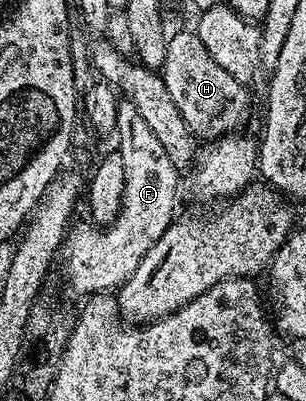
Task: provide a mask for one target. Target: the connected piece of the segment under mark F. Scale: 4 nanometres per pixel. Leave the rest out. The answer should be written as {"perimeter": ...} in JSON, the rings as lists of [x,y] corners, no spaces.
{"perimeter":[[[126,98],[118,101],[117,120],[114,135],[119,138],[117,150],[121,154],[121,163],[125,166],[125,194],[121,202],[121,210],[112,224],[106,226],[96,226],[94,223],[76,223],[70,229],[69,239],[65,244],[65,256],[67,252],[67,280],[71,283],[71,288],[75,292],[82,294],[103,294],[106,288],[118,290],[141,266],[141,258],[149,254],[149,250],[165,234],[165,230],[170,226],[171,221],[176,219],[175,203],[179,200],[179,176],[180,169],[173,166],[173,161],[169,159],[169,154],[165,154],[165,149],[161,147],[161,142],[157,139],[157,134],[149,130],[145,118],[137,112],[137,106]]]}

